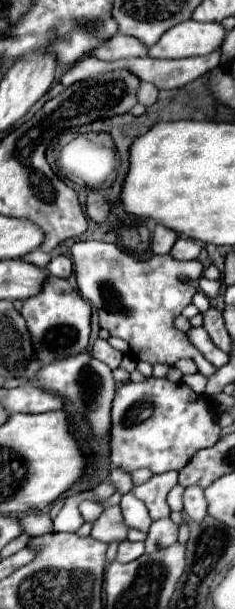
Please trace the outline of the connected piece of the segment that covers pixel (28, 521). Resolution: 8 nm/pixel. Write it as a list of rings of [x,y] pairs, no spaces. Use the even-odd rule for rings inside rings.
[[[46,512],[26,514],[20,518],[20,526],[22,526],[22,534],[26,536],[42,536],[52,530],[52,520]]]

